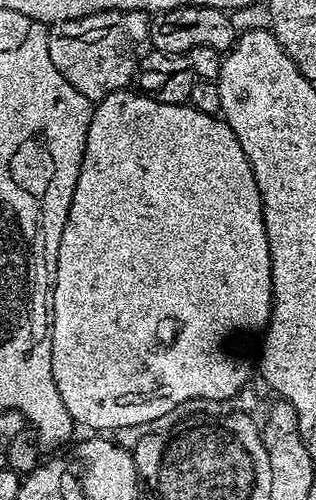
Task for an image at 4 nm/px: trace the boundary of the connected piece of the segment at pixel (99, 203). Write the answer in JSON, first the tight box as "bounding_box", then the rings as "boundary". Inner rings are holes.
{"bounding_box":[52,89,272,433],"boundary":[[[125,89],[125,90],[122,90],[122,91],[115,91],[115,92],[114,92],[114,93],[110,93],[110,94],[109,94],[109,95],[108,95],[108,96],[107,96],[107,97],[106,97],[106,98],[105,98],[105,99],[101,99],[101,100],[99,100],[99,102],[97,102],[97,103],[96,103],[96,104],[95,104],[95,106],[93,106],[93,108],[92,108],[92,120],[91,120],[91,121],[90,121],[90,129],[89,129],[89,130],[88,130],[88,132],[87,132],[87,133],[86,133],[86,149],[85,149],[85,150],[84,150],[84,156],[83,156],[83,157],[82,157],[82,169],[81,169],[81,170],[80,170],[80,172],[79,172],[79,173],[78,173],[78,185],[77,185],[77,186],[76,186],[76,188],[75,188],[75,189],[74,189],[74,197],[73,197],[73,198],[72,198],[72,200],[71,200],[71,201],[70,201],[70,213],[69,213],[69,214],[68,214],[68,216],[67,216],[67,217],[66,217],[66,225],[65,225],[65,226],[64,226],[64,228],[63,228],[63,229],[62,229],[62,241],[61,241],[61,242],[60,242],[60,244],[59,244],[59,245],[58,245],[58,261],[57,261],[57,262],[56,262],[56,283],[55,283],[55,284],[54,284],[54,286],[53,286],[53,287],[52,287],[52,372],[53,372],[53,373],[54,373],[54,385],[58,385],[58,397],[62,397],[62,405],[66,405],[66,409],[67,409],[67,410],[68,410],[68,412],[69,412],[69,413],[70,413],[70,417],[71,417],[71,418],[72,418],[72,422],[73,422],[73,424],[76,424],[76,425],[79,425],[79,426],[80,426],[80,423],[81,423],[81,425],[82,425],[82,426],[84,426],[84,427],[89,427],[89,429],[90,429],[90,430],[92,430],[92,431],[89,431],[89,432],[92,432],[92,433],[115,433],[115,432],[116,432],[116,431],[117,431],[117,430],[118,430],[118,429],[122,429],[122,428],[123,428],[123,427],[129,427],[129,426],[130,426],[130,425],[142,425],[142,424],[143,424],[143,423],[147,423],[147,424],[149,424],[149,425],[152,425],[152,424],[155,424],[155,423],[154,423],[154,421],[155,421],[155,419],[160,419],[160,418],[162,418],[162,417],[163,417],[163,415],[168,415],[168,414],[170,414],[170,413],[171,413],[171,411],[172,411],[172,410],[174,410],[174,409],[175,409],[175,407],[180,407],[180,406],[182,406],[182,405],[183,405],[183,403],[188,403],[188,402],[190,402],[190,401],[191,401],[191,399],[228,399],[228,401],[232,401],[232,400],[235,400],[235,398],[236,398],[236,396],[237,396],[237,395],[239,395],[239,394],[240,394],[240,392],[241,392],[241,391],[243,391],[243,390],[244,390],[244,388],[245,388],[245,387],[247,387],[247,386],[249,386],[249,383],[250,383],[250,380],[251,380],[251,379],[248,379],[248,378],[250,378],[250,377],[251,377],[251,375],[254,375],[254,344],[255,344],[255,343],[256,343],[256,342],[257,342],[257,340],[259,340],[259,339],[260,339],[260,338],[261,338],[261,336],[263,336],[263,334],[264,334],[264,332],[265,332],[265,330],[266,330],[266,328],[267,328],[267,325],[268,325],[268,318],[270,318],[270,317],[271,317],[271,315],[272,315],[272,262],[271,262],[271,261],[270,261],[270,245],[269,245],[269,244],[268,244],[268,238],[267,238],[267,237],[266,237],[266,225],[265,225],[265,224],[264,224],[264,210],[263,210],[263,209],[262,209],[262,197],[261,197],[261,196],[260,196],[260,190],[259,190],[259,189],[258,189],[258,185],[257,185],[257,184],[256,184],[256,182],[255,182],[255,181],[254,181],[254,169],[250,169],[250,161],[249,161],[249,160],[248,160],[248,158],[247,158],[247,157],[246,157],[246,153],[242,153],[242,145],[238,145],[238,137],[234,137],[234,129],[230,129],[230,125],[229,125],[229,124],[228,124],[228,123],[226,123],[226,122],[224,122],[224,120],[223,120],[223,118],[220,118],[220,117],[217,117],[217,116],[214,116],[214,115],[207,115],[207,114],[206,114],[206,113],[202,113],[202,112],[201,112],[201,111],[199,111],[199,110],[198,110],[198,109],[194,109],[194,108],[193,108],[193,107],[191,107],[191,106],[190,106],[190,105],[185,105],[185,104],[183,104],[183,103],[163,103],[163,102],[162,102],[162,101],[154,101],[154,100],[153,100],[153,99],[151,99],[151,97],[149,97],[149,96],[148,96],[148,95],[141,95],[141,94],[140,94],[140,92],[139,92],[139,90],[136,90],[136,89]]]}

